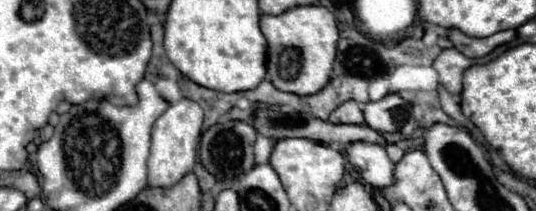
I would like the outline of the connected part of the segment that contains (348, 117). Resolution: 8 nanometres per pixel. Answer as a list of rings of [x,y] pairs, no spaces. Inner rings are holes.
[[[347,100],[331,112],[329,122],[333,122],[333,124],[363,124],[361,106],[355,100]]]

